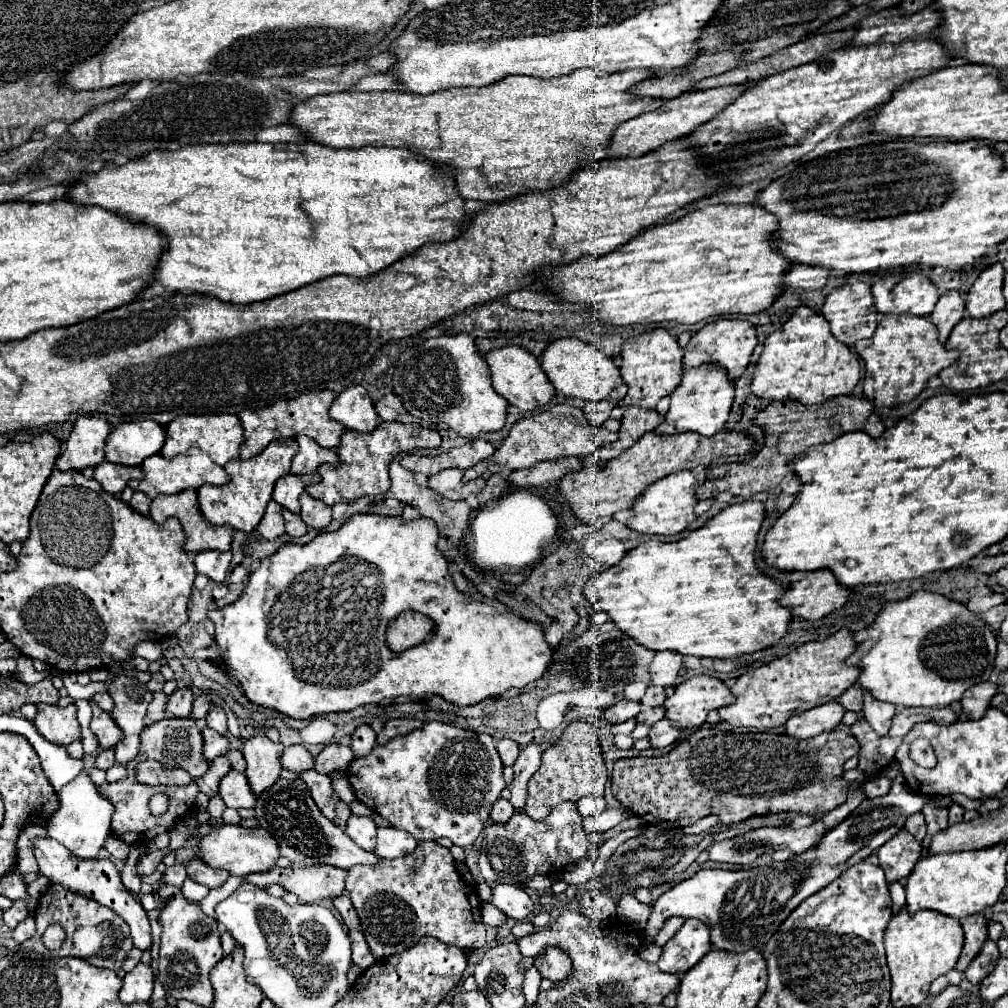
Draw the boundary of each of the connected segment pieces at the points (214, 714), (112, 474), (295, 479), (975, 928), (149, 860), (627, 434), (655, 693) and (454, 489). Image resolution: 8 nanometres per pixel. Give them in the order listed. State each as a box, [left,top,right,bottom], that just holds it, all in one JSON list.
[[206,706,226,734],[94,462,142,494],[274,474,322,512],[956,914,988,972],[138,852,166,876],[616,408,662,450],[640,686,666,708],[428,468,464,500]]

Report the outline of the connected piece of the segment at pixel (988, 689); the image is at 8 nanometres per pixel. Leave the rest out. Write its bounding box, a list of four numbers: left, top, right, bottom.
[960,682,998,720]

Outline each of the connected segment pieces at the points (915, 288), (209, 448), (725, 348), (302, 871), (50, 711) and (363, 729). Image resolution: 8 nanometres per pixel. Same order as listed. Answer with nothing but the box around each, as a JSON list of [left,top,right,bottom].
[[872,272,940,316],[160,414,244,466],[684,318,758,380],[244,866,346,904],[34,704,80,746],[352,724,376,758]]

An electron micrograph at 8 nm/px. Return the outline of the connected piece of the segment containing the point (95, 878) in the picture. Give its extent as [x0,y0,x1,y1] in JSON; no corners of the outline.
[34,838,152,950]

